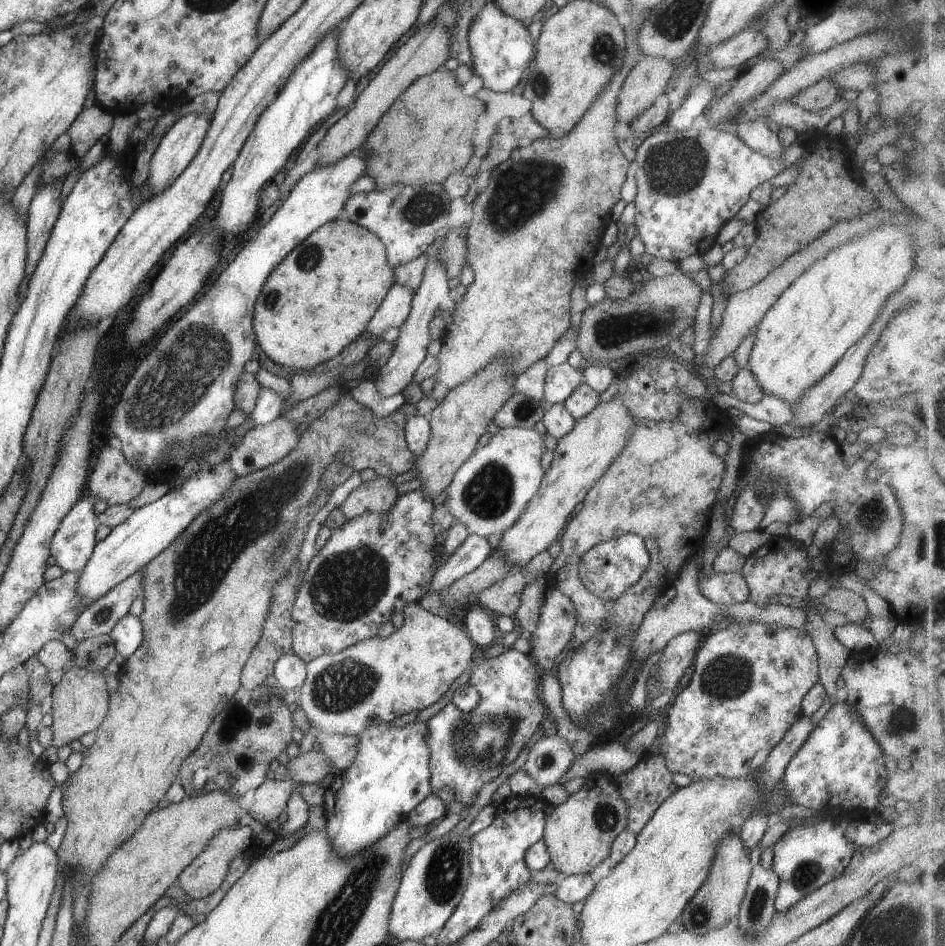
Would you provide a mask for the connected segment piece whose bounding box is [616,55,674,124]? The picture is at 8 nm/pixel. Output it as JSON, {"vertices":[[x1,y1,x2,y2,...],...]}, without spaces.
{"vertices":[[648,56,636,62,617,96,617,119,630,124,666,90,674,68,668,59]]}

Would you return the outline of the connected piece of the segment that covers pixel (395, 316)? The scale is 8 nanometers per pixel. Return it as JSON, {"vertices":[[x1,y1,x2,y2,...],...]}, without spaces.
{"vertices":[[395,282,376,314,370,319,364,335,370,337,373,344,376,341,384,341,381,334,387,328,400,328,408,318,414,295,414,290]]}

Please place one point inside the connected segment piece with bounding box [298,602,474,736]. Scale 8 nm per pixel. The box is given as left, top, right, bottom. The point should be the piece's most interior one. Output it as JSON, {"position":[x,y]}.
{"position":[375,680]}

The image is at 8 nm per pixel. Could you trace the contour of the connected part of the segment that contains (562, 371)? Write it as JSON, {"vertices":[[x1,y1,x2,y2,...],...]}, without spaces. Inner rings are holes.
{"vertices":[[567,362,547,370,544,400,551,406,563,403,583,380,582,368,574,368]]}

